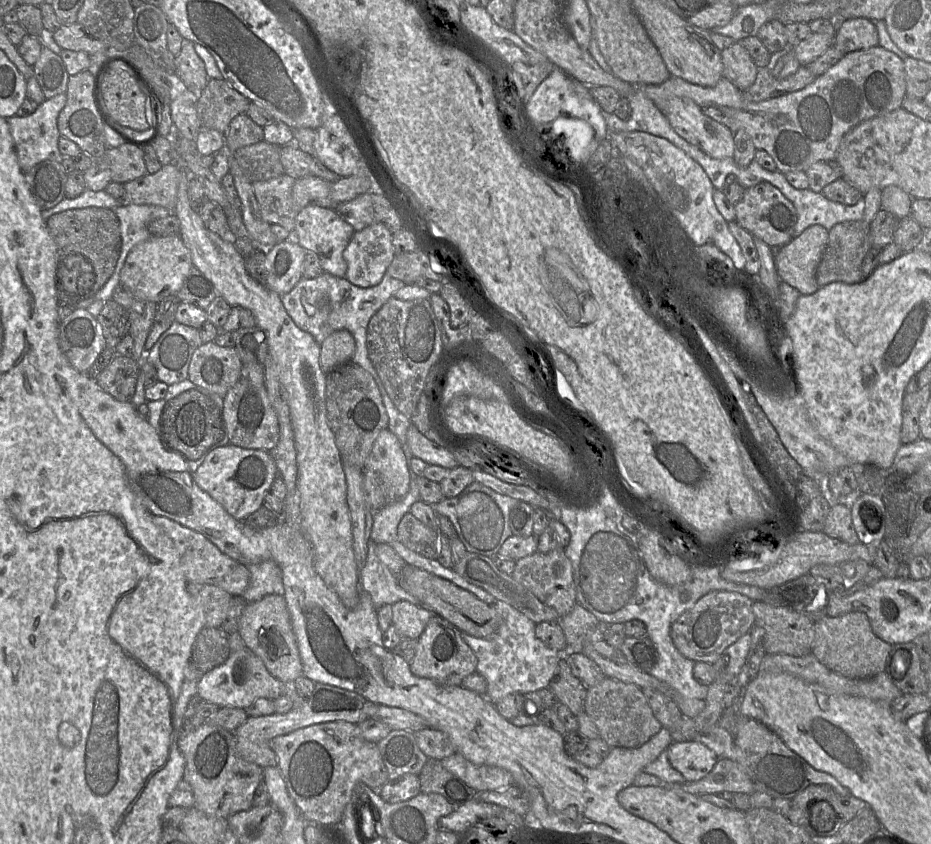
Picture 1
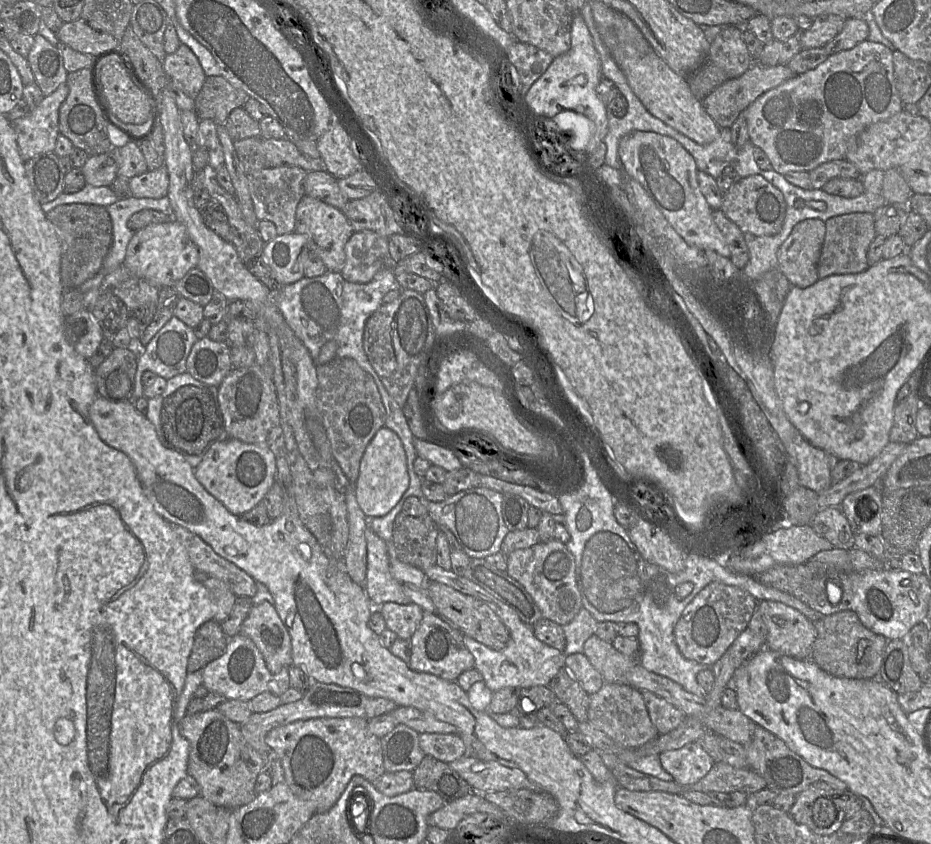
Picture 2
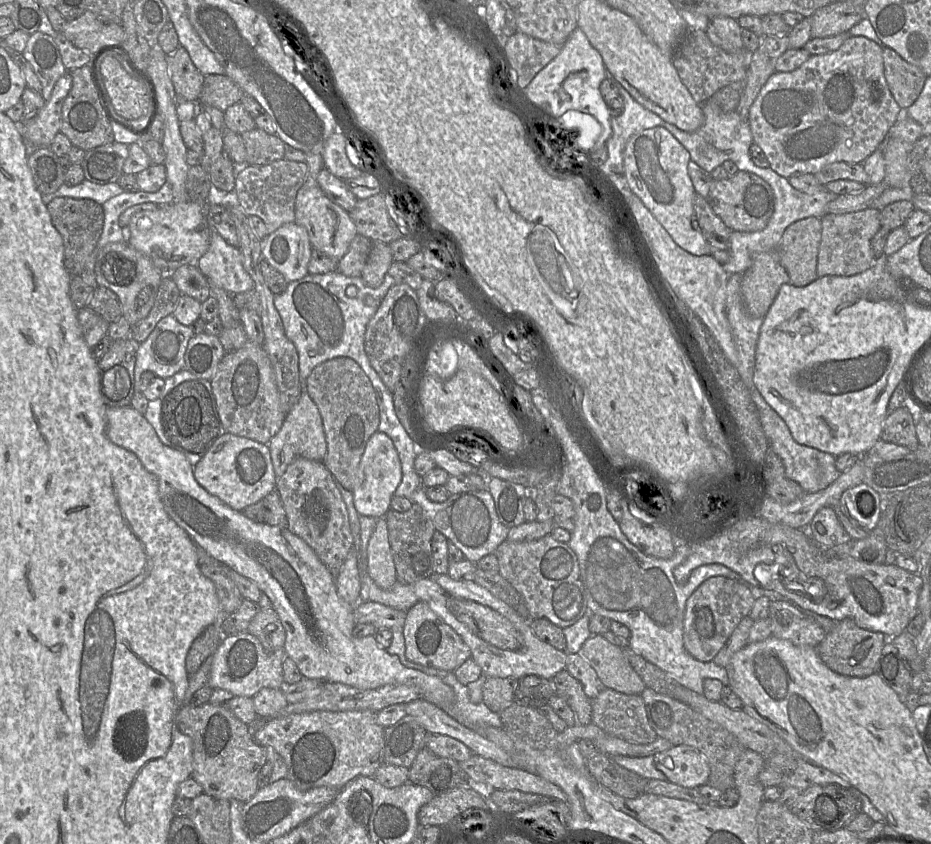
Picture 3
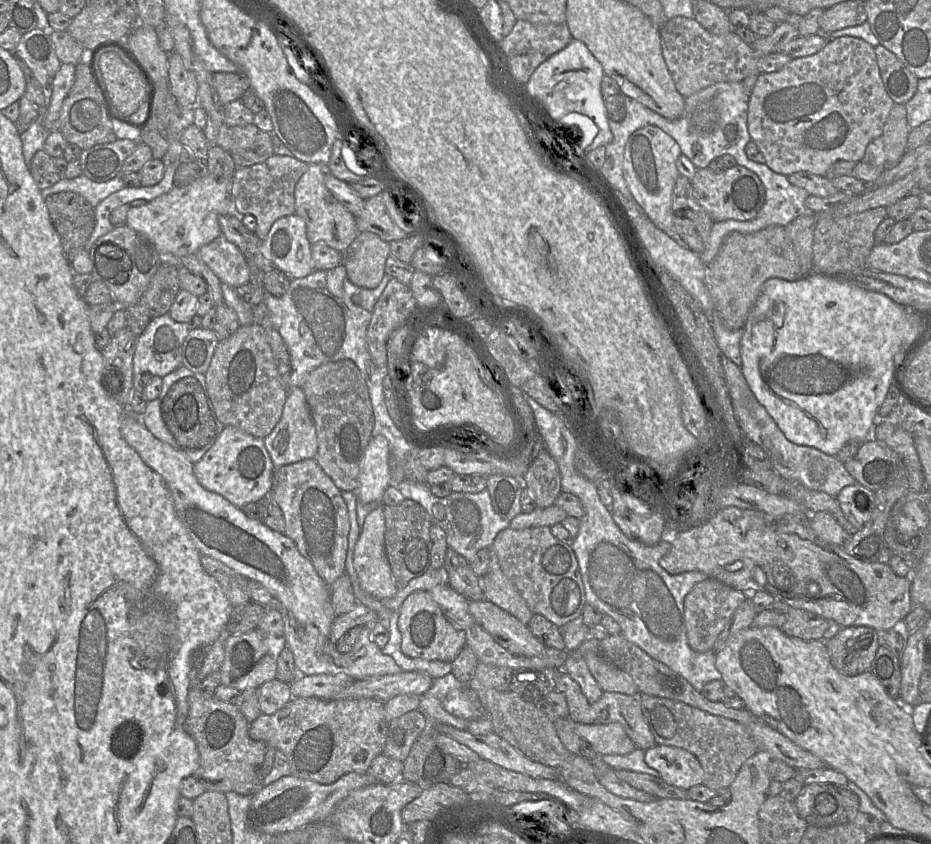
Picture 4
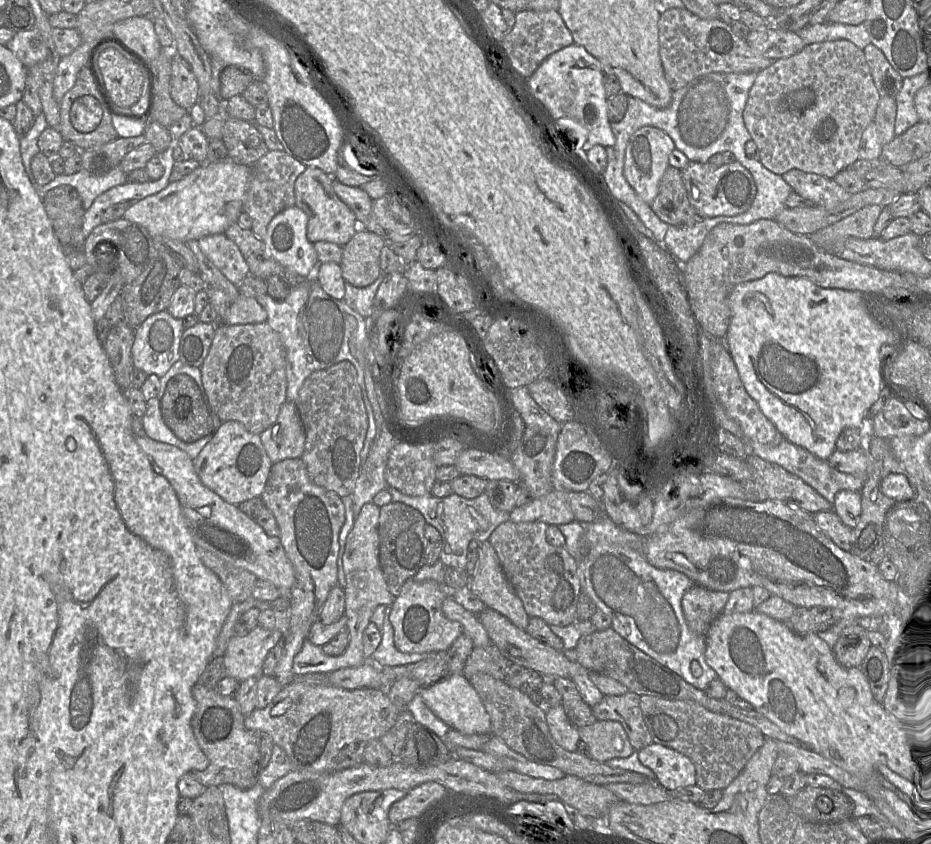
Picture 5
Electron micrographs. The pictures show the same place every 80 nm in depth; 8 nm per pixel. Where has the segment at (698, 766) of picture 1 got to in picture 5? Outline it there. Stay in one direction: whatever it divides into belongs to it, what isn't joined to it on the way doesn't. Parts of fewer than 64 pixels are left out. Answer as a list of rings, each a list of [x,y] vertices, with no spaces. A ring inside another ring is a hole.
[[[652,742],[638,751],[642,765],[651,769],[655,780],[669,791],[696,784],[696,768],[683,753]]]

